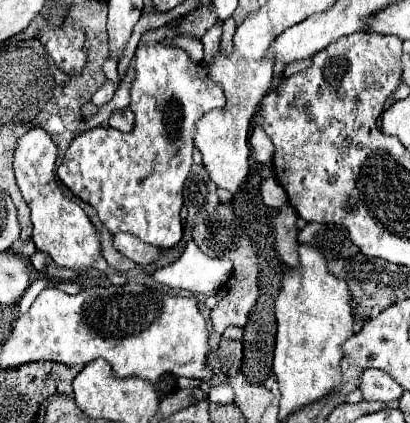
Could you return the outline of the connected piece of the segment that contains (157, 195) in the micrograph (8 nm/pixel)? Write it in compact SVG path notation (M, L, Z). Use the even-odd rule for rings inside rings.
M141 42L135 52L135 78L131 84L135 130L127 134L119 130L89 130L77 136L57 168L57 176L75 196L89 202L97 210L101 224L111 234L129 232L155 248L173 248L183 236L179 212L183 206L183 182L193 164L193 126L201 114L221 106L225 106L221 88L211 86L205 76L199 76L197 64L193 64L187 54L181 54L181 48L163 42Z

